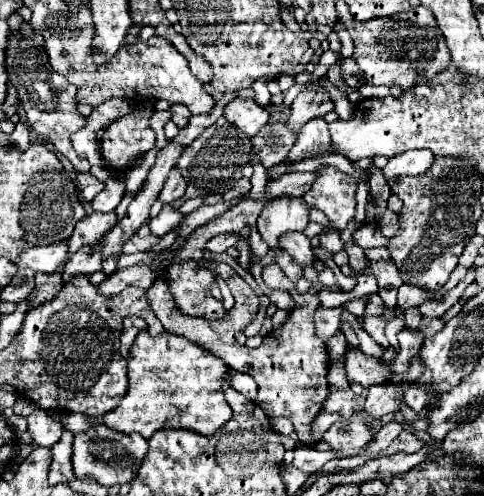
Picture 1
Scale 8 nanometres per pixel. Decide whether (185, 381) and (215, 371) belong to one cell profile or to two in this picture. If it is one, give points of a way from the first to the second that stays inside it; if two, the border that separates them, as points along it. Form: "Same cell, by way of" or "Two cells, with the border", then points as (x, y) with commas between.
Same cell, by way of (201, 384)

